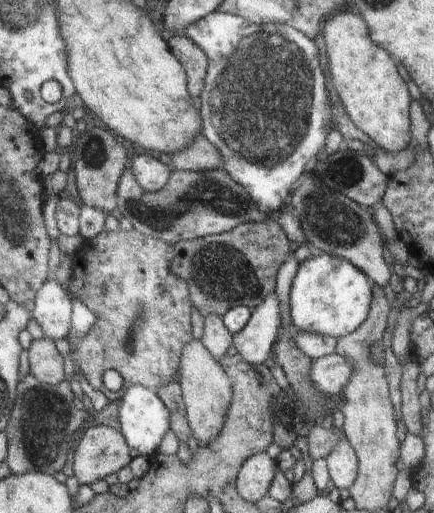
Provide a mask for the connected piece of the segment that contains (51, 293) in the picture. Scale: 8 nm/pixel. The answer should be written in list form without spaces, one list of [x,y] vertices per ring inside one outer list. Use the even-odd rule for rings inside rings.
[[[48,279],[37,290],[32,305],[32,317],[39,323],[44,337],[69,337],[72,320],[72,301],[61,284]]]

